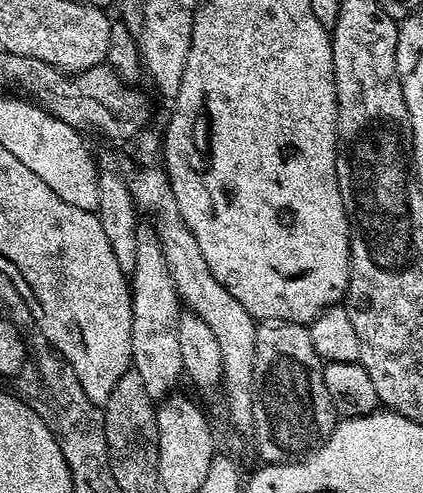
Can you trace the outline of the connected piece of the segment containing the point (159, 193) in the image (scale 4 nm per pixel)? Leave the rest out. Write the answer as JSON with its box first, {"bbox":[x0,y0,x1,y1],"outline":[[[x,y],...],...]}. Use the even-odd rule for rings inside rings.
{"bbox":[130,168,258,434],"outline":[[[163,168],[144,169],[140,178],[136,182],[133,180],[130,186],[137,210],[152,216],[150,224],[156,231],[156,238],[162,243],[162,255],[166,255],[166,267],[170,267],[170,279],[174,279],[174,287],[183,308],[204,320],[218,338],[224,372],[222,390],[228,399],[228,417],[238,432],[251,434],[254,423],[254,339],[258,322],[249,315],[246,307],[242,307],[242,303],[238,303],[238,299],[234,299],[234,295],[230,295],[230,291],[226,291],[226,287],[222,287],[222,283],[218,283],[218,279],[214,279],[206,259],[202,259],[198,239],[194,239],[190,227],[186,227],[178,211],[178,199],[174,199],[172,180],[167,172]]]}

